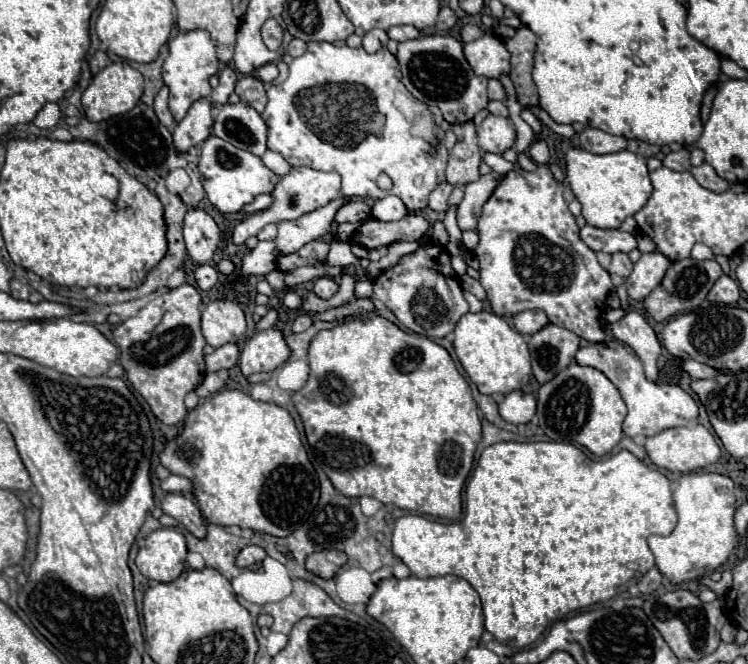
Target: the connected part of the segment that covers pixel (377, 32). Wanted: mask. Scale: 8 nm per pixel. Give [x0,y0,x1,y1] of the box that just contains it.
[363,27,389,53]

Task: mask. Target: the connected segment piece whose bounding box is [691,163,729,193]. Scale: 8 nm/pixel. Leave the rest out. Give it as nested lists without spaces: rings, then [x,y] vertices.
[[[703,163],[699,167],[691,167],[691,175],[695,175],[697,183],[709,191],[715,191],[715,193],[721,193],[721,191],[727,191],[729,189],[729,183],[725,179],[721,179],[715,169],[709,165],[709,163]]]

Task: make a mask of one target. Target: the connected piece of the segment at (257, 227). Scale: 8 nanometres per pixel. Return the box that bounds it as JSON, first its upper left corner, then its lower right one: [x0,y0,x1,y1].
[233,167,341,245]

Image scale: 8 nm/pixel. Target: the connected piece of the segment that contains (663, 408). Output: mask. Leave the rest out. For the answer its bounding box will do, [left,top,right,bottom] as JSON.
[575,341,699,437]

